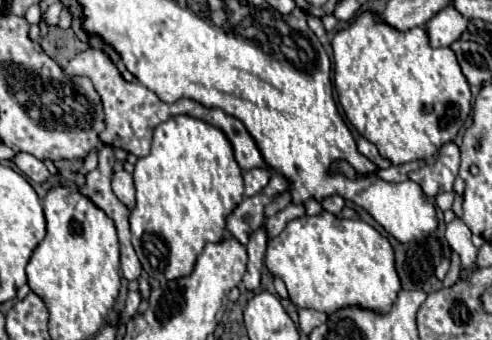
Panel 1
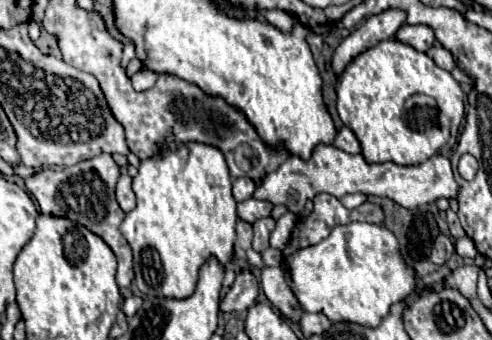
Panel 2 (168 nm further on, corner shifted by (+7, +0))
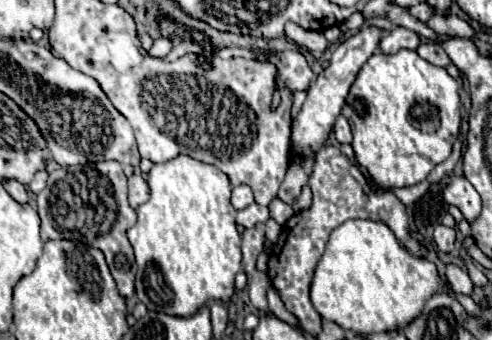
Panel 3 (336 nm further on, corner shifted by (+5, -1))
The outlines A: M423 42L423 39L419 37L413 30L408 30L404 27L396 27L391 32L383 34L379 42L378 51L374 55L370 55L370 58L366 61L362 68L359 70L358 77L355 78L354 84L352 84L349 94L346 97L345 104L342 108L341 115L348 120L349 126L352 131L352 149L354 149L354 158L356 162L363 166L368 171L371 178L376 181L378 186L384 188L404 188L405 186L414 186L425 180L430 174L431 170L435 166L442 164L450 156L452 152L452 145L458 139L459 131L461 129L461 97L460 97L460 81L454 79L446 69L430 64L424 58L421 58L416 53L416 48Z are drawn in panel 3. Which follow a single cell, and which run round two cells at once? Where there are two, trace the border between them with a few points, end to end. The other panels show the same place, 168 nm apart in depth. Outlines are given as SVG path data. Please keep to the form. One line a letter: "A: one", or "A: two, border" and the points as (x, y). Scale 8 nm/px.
A: two, border (378, 51), (385, 54), (394, 53), (402, 48), (414, 51)

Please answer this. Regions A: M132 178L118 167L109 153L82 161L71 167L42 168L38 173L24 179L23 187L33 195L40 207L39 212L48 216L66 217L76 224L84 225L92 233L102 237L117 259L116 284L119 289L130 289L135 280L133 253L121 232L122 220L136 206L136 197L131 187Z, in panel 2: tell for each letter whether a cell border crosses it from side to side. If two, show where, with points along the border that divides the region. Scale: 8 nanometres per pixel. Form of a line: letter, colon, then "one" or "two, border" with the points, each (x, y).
A: two, border (123, 170), (118, 175), (115, 183), (114, 196), (115, 201), (124, 214)

